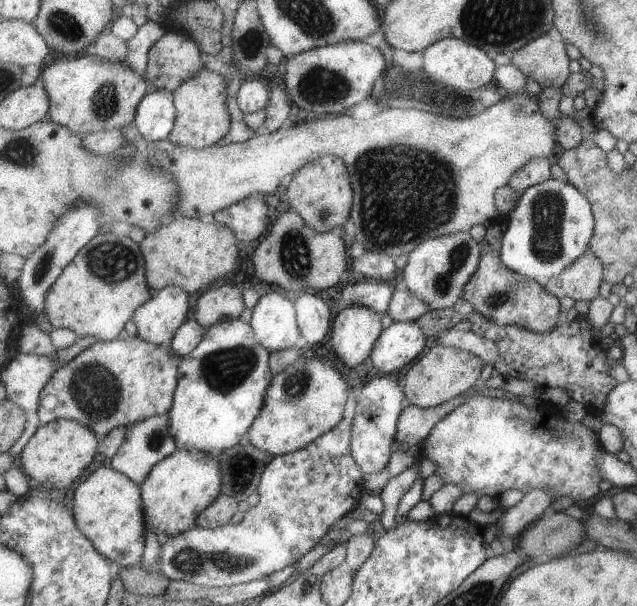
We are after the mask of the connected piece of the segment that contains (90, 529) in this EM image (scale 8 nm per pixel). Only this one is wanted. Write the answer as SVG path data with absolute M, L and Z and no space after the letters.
M101 466L72 495L77 525L95 544L95 548L111 558L115 567L139 565L145 552L145 536L148 534L142 486L127 474L115 468Z

